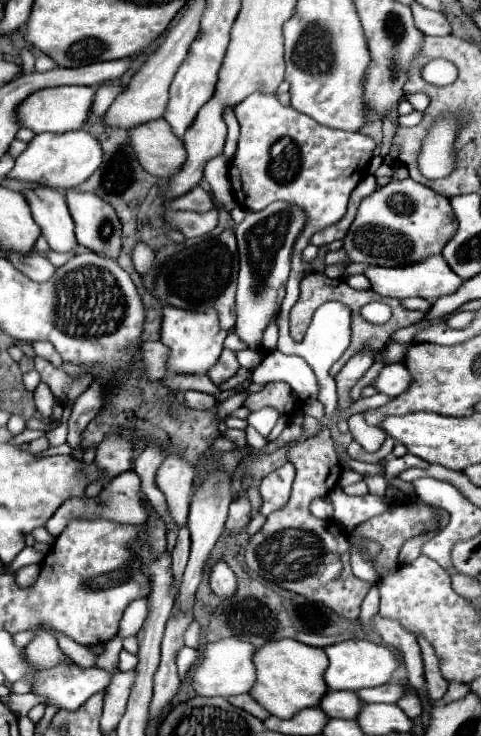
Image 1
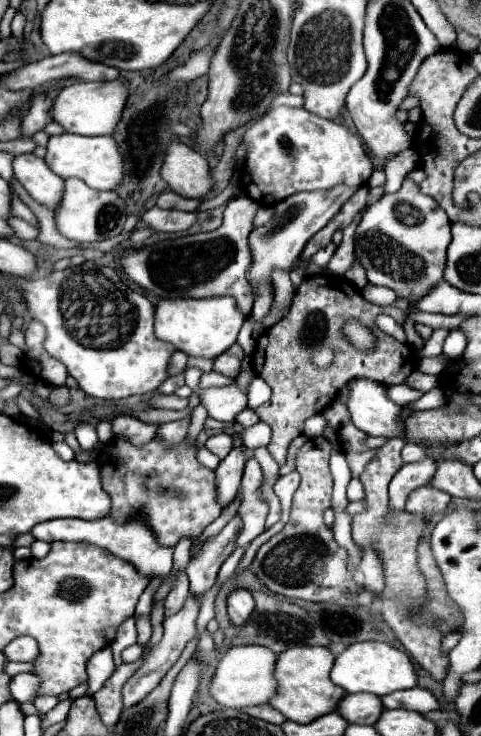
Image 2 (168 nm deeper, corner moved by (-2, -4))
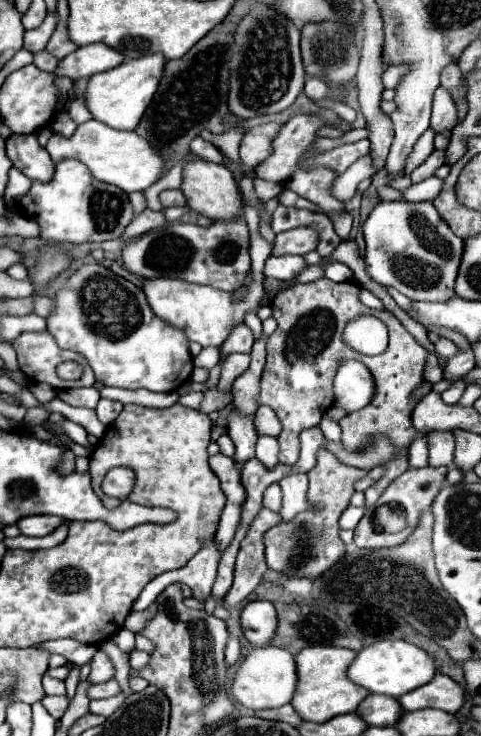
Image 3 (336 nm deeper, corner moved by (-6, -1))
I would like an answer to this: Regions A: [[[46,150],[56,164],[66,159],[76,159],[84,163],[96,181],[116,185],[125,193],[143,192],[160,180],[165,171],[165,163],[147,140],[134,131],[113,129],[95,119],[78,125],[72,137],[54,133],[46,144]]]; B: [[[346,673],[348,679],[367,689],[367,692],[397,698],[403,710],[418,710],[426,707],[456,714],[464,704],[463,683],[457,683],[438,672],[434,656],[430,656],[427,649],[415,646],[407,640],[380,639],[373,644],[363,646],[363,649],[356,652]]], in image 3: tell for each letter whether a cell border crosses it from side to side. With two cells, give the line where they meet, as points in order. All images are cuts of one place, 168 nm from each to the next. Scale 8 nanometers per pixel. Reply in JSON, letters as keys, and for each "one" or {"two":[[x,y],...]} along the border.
{"A":"one","B":{"two":[[437,671],[425,684],[404,692],[397,698]]}}

